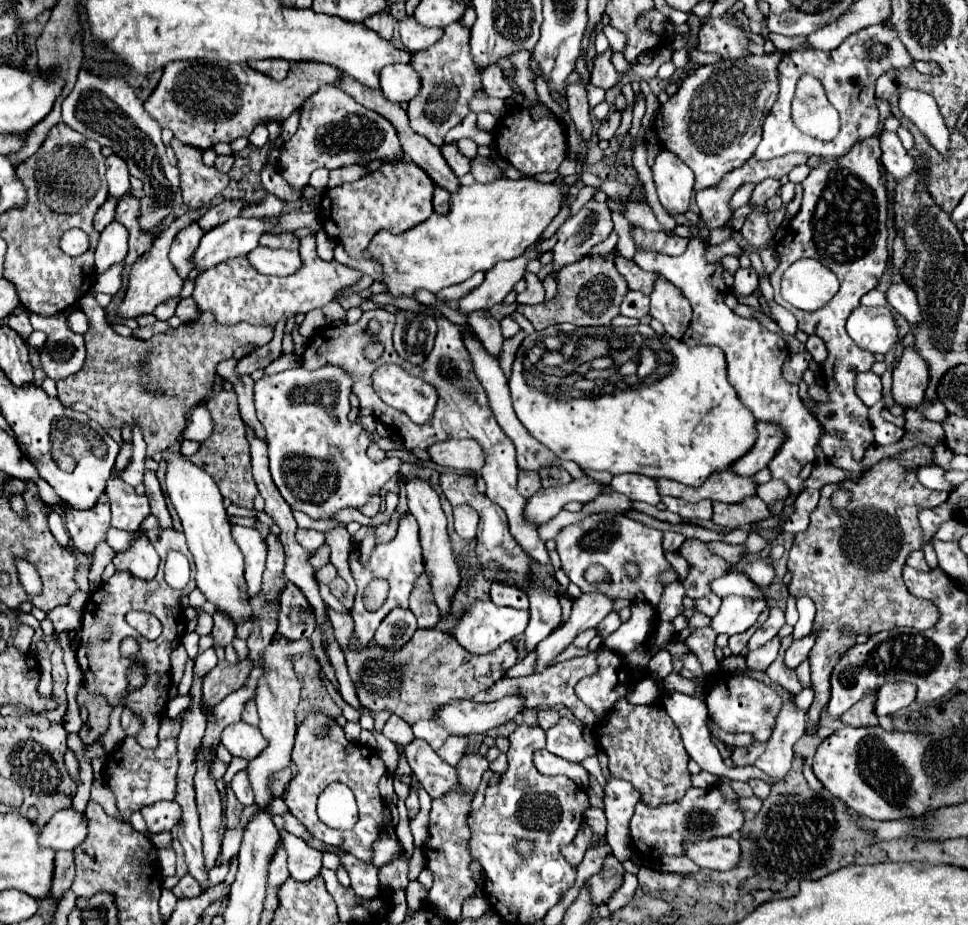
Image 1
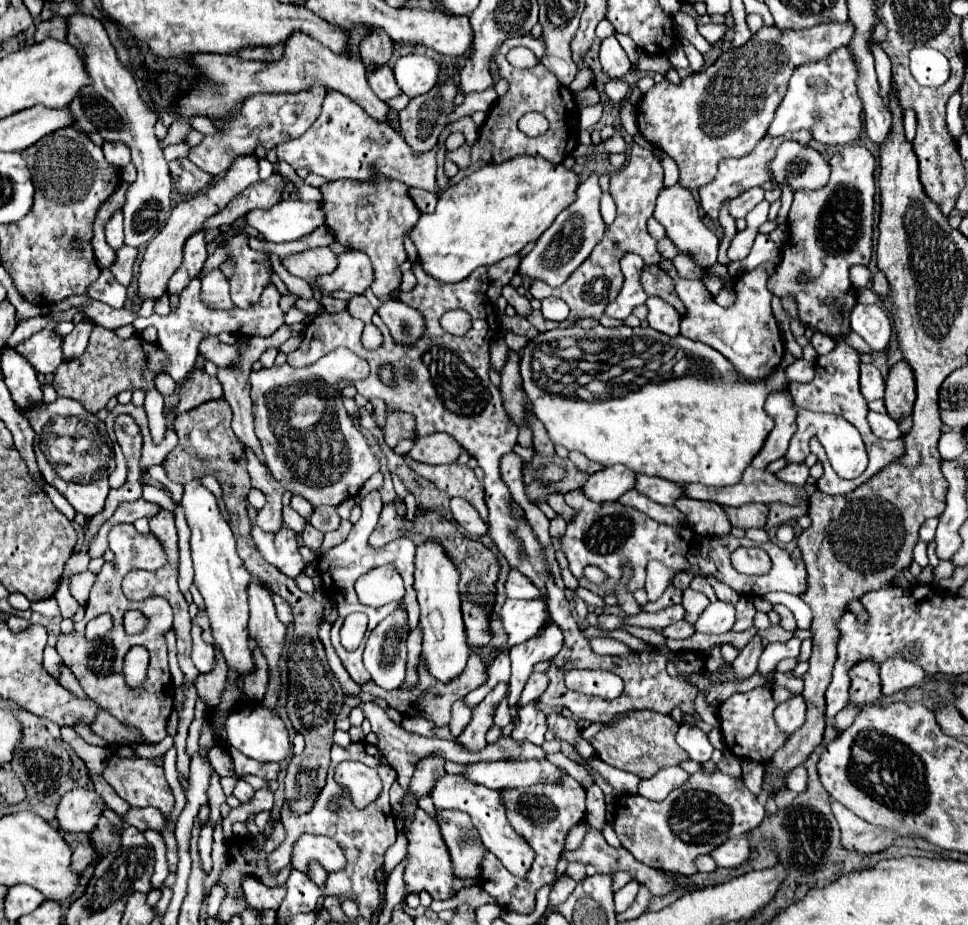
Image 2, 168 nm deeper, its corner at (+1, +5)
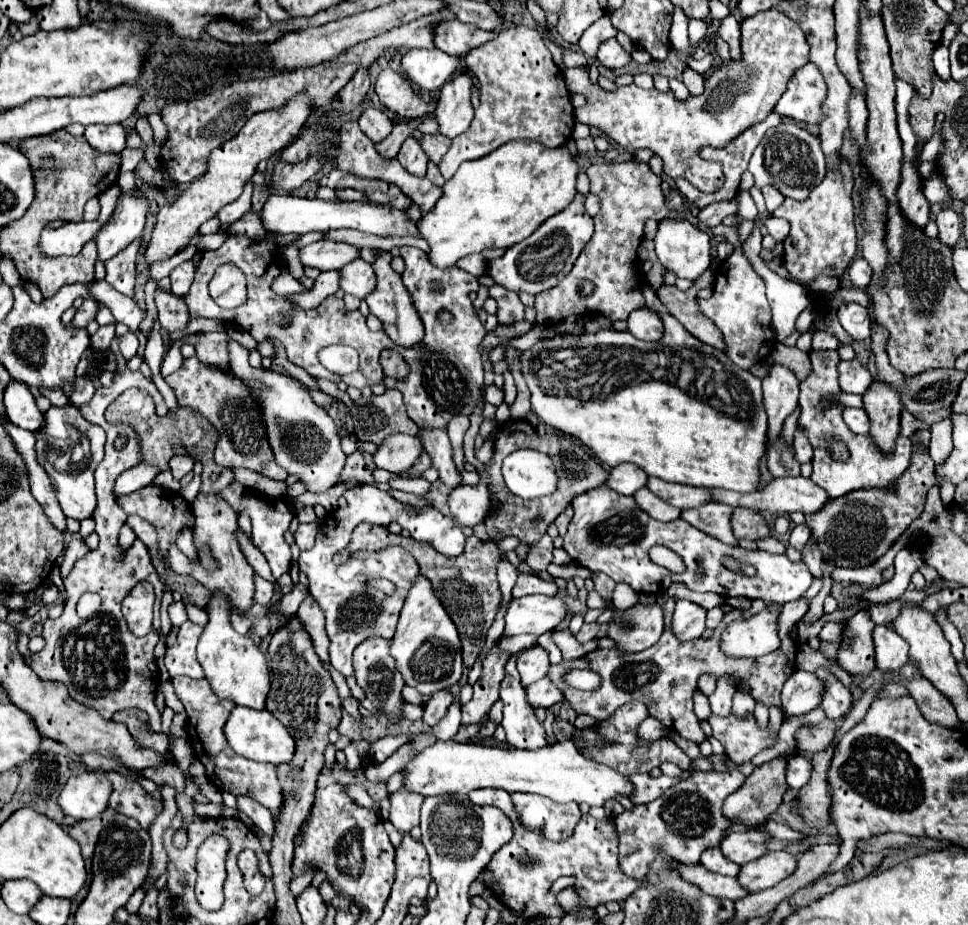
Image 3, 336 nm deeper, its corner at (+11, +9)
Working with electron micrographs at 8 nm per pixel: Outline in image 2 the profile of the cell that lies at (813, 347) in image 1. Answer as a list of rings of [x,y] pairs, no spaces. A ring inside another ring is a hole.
[[[815,331],[813,337],[811,337],[811,345],[815,347],[815,351],[817,351],[819,355],[825,355],[825,353],[829,353],[829,351],[835,347],[835,341],[833,341],[831,337],[827,337],[825,333]]]

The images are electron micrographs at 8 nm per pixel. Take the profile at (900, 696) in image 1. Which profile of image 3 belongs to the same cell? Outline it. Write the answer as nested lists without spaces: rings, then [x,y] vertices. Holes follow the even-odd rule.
[[[875,625],[873,643],[877,669],[899,671],[907,663],[909,645],[889,625]]]

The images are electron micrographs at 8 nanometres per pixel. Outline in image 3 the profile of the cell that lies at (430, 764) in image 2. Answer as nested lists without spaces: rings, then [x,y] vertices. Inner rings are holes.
[[[399,789],[389,797],[389,801],[391,801],[389,821],[401,835],[409,833],[413,827],[419,825],[419,807],[423,803],[421,795],[405,795],[405,791]]]

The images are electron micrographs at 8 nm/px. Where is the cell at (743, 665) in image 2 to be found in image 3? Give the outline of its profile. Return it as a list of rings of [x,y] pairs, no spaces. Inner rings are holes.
[[[717,679],[717,689],[709,697],[711,701],[711,713],[719,717],[727,717],[731,713],[731,699],[733,699],[733,683],[729,679]]]

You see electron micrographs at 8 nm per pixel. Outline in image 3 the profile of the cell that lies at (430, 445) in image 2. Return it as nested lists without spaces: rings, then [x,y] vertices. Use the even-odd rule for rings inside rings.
[[[393,433],[389,435],[373,453],[373,463],[379,469],[389,473],[401,473],[405,467],[411,467],[421,453],[421,441],[411,435]]]

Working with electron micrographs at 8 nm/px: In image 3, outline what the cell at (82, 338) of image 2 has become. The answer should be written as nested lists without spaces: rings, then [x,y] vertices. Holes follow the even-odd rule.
[[[85,299],[83,305],[77,309],[75,313],[75,319],[73,319],[73,325],[75,327],[85,327],[89,321],[95,321],[95,315],[99,311],[99,303],[93,301],[93,299]]]

